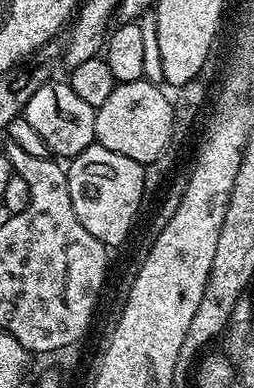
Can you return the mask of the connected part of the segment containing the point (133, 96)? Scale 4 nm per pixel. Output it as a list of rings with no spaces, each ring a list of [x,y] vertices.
[[[147,79],[117,83],[106,103],[96,110],[95,144],[106,147],[106,151],[126,155],[126,159],[134,159],[142,166],[158,159],[171,143],[171,125],[174,123],[172,101],[169,94],[164,94],[160,88],[157,82]]]

